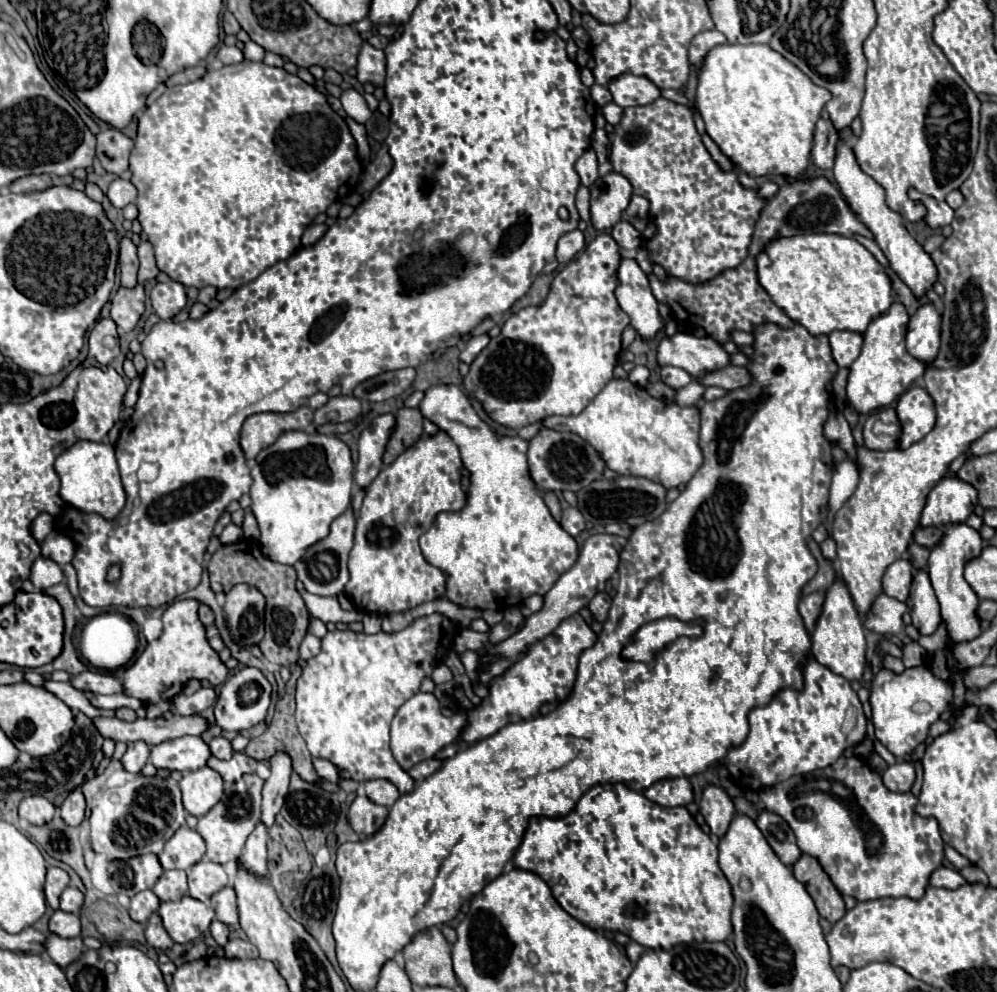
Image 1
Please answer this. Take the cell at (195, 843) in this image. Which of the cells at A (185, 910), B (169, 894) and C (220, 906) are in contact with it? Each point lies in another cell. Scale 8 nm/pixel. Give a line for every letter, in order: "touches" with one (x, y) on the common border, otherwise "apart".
A: apart
B: touches (173, 869)
C: apart

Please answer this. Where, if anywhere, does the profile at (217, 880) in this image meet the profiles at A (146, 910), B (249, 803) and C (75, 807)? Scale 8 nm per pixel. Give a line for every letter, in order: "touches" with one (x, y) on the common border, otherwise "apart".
A: apart
B: touches (215, 862)
C: apart

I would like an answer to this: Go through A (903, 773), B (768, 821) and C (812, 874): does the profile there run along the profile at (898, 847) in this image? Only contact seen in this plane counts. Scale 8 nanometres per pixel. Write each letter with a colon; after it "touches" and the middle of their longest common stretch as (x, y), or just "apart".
A: touches (889, 789)
B: touches (789, 827)
C: touches (825, 872)

